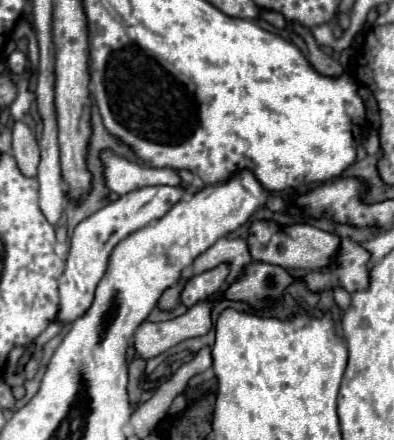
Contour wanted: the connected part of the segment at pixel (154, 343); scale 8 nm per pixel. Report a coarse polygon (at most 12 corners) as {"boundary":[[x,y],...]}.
{"boundary":[[212,300],[166,322],[142,322],[138,356],[154,358],[212,330]]}

